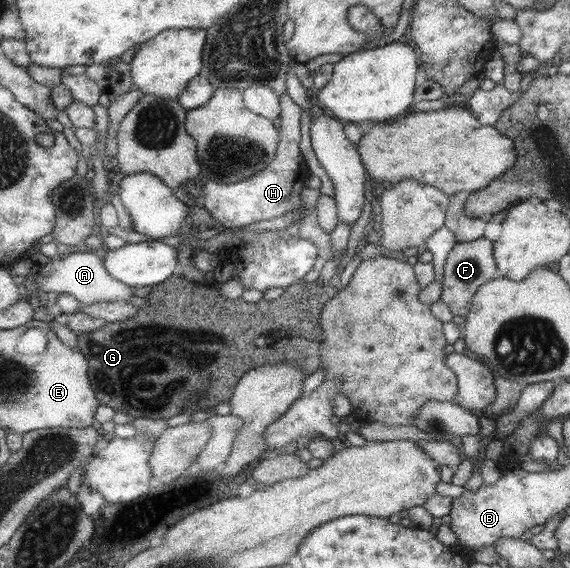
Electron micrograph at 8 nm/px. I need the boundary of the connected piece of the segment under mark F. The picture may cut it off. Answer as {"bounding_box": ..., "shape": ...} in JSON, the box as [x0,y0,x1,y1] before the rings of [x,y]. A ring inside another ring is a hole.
{"bounding_box":[440,237,498,317],"shape":[[[481,237],[470,242],[457,242],[451,252],[449,252],[449,255],[447,255],[443,270],[444,276],[440,286],[440,300],[447,305],[452,315],[465,317],[472,307],[473,294],[484,283],[498,276],[491,241]]]}

